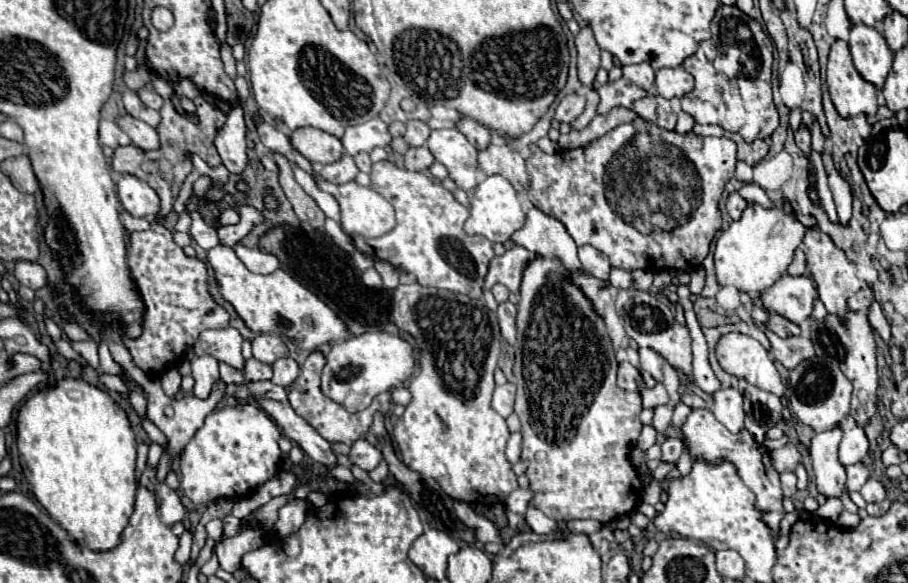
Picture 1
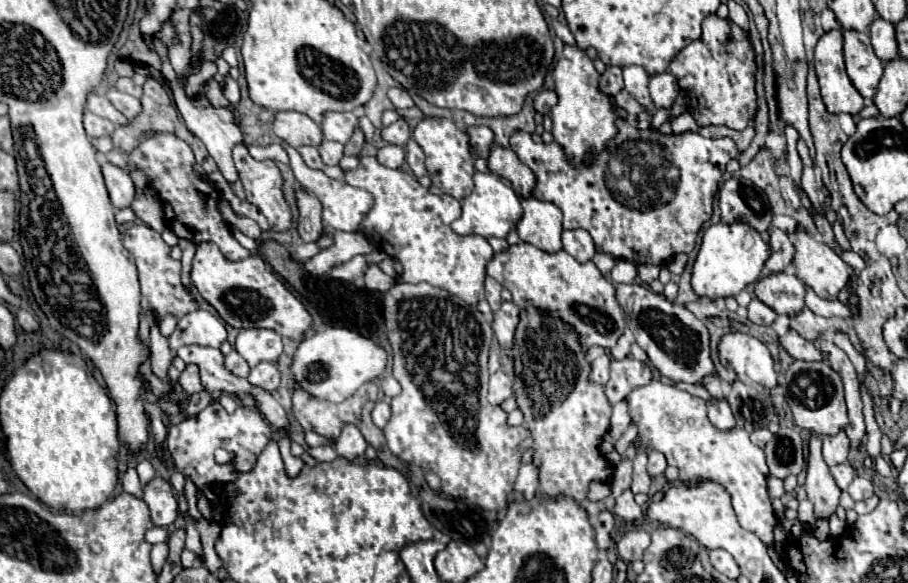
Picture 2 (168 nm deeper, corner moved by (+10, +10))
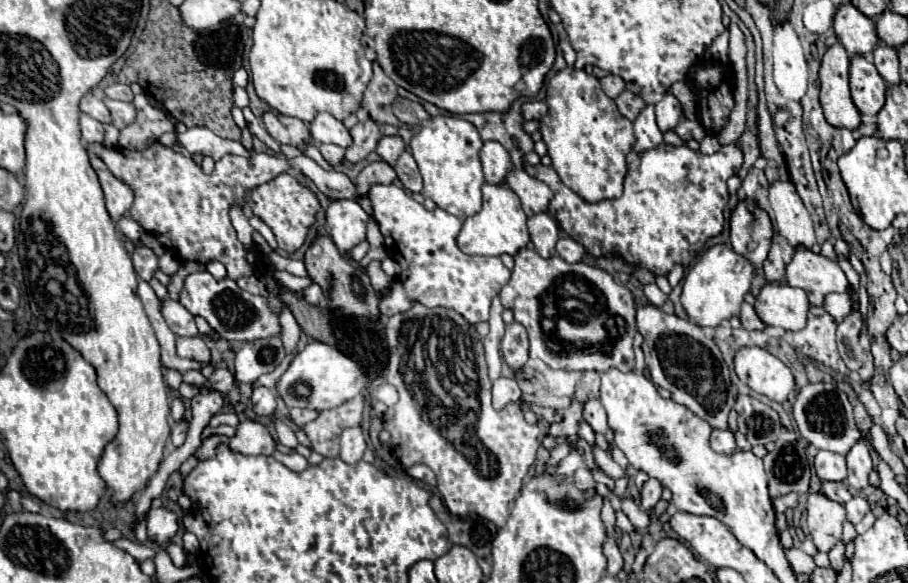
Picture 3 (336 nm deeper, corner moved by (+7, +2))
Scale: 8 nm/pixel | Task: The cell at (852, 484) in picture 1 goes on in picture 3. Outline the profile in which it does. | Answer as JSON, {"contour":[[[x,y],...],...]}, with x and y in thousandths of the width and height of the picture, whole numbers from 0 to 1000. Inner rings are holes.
{"contour":[[[907,825],[907,828],[905,828],[905,846],[907,846],[910,852],[914,852],[914,856],[919,856],[919,859],[927,863],[927,866],[930,866],[932,859],[936,859],[936,856],[938,856],[938,849],[936,849],[934,835],[932,835],[927,825],[923,825],[923,828]]]}

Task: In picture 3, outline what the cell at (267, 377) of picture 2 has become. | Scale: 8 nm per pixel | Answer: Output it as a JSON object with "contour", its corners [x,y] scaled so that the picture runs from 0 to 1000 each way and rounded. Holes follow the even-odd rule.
{"contour":[[[280,664],[275,688],[278,688],[278,698],[280,698],[280,705],[284,712],[302,712],[304,684],[302,684],[300,667],[295,667],[295,664]]]}

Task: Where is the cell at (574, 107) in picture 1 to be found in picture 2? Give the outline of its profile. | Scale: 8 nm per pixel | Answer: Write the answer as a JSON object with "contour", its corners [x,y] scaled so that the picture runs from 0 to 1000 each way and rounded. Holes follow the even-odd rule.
{"contour":[[[596,156],[587,170],[587,187],[594,194],[605,194],[605,187],[611,180],[611,170],[613,170],[613,163],[609,156]]]}

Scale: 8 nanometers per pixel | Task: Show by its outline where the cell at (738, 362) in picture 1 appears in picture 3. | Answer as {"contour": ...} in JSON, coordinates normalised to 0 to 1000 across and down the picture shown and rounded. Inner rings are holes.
{"contour":[[[817,595],[808,612],[808,633],[815,654],[850,688],[861,691],[874,671],[870,633],[839,595]]]}

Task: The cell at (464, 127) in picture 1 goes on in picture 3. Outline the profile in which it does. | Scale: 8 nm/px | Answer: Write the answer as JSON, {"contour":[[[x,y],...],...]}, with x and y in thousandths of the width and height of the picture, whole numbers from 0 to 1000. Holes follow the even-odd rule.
{"contour":[[[548,242],[533,245],[533,252],[529,259],[529,276],[531,276],[531,290],[533,290],[535,310],[544,314],[544,317],[553,314],[557,297],[564,290],[562,266]]]}

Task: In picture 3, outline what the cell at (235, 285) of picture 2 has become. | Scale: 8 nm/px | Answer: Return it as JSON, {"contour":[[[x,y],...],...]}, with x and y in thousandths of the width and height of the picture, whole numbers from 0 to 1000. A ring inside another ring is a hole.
{"contour":[[[229,465],[211,468],[203,482],[203,496],[198,503],[198,520],[211,537],[222,540],[231,561],[251,585],[282,585],[293,578],[308,575],[311,561],[306,551],[306,537],[302,537],[295,523],[295,513],[289,506],[278,506],[260,489],[256,479],[236,479]]]}

